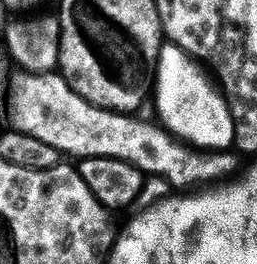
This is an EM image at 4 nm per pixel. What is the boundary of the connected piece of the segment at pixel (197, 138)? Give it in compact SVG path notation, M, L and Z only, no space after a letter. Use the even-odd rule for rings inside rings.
M161 46L154 80L154 103L156 99L156 111L161 119L159 122L175 138L193 148L207 152L227 151L236 141L236 121L228 107L227 98L217 90L213 80L208 80L200 70L201 64L187 55L181 47Z

